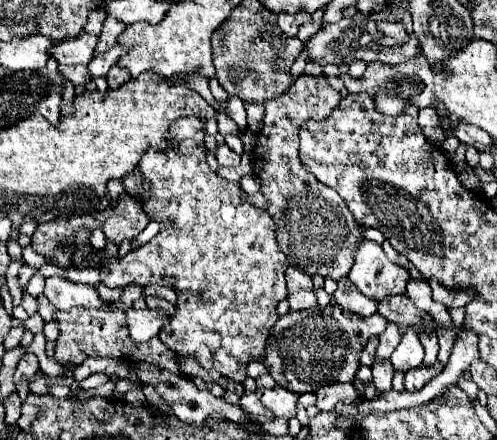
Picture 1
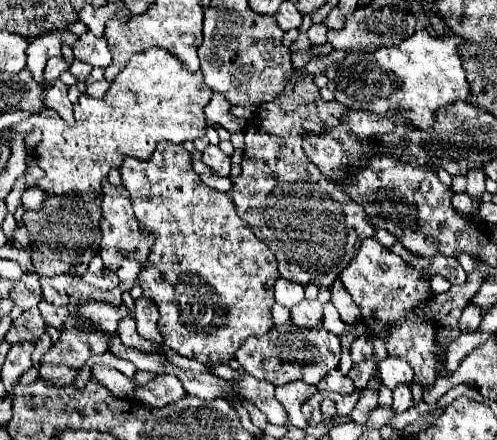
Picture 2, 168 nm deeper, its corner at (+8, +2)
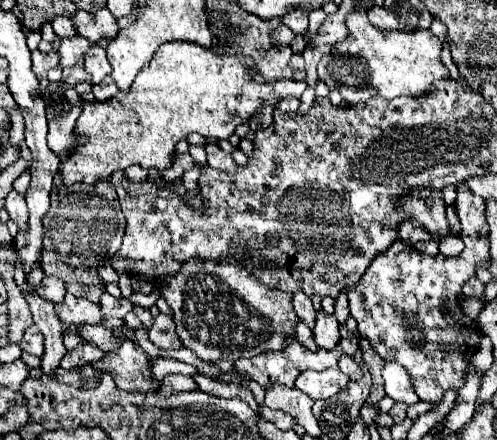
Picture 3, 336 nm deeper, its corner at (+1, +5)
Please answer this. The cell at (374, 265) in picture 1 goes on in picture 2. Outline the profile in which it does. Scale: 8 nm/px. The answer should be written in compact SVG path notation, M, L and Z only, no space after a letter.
M364 239L358 255L340 273L340 279L354 303L360 307L364 323L374 333L378 333L382 327L390 327L390 335L386 337L388 355L408 359L414 371L414 381L428 387L436 381L436 323L432 319L420 319L412 313L416 305L422 305L428 297L432 297L428 279L424 279L422 273L424 271L410 267L398 255L392 255L388 247L376 243L374 239Z

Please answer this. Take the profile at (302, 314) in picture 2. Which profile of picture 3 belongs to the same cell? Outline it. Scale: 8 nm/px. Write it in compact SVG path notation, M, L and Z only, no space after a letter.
M317 312L317 322L313 328L313 338L319 348L333 350L341 338L339 334L339 322L335 316L329 316L325 312Z

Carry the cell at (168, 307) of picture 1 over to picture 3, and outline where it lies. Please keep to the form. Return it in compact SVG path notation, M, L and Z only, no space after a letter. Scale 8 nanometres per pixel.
M159 314L155 318L153 326L149 328L149 338L161 350L177 350L177 348L183 348L183 342L181 342L181 338L175 332L175 322L167 314Z

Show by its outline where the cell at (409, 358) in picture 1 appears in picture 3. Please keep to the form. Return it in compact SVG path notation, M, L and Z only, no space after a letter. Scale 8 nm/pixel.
M385 364L383 380L385 380L385 394L395 402L403 402L407 406L419 402L419 398L415 396L415 390L411 388L407 370L399 368L399 364Z

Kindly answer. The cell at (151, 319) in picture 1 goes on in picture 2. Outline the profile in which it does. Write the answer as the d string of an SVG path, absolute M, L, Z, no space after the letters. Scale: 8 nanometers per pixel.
M86 303L76 309L84 319L90 319L94 325L108 333L116 333L118 323L128 317L132 311L126 305L106 305L106 303Z

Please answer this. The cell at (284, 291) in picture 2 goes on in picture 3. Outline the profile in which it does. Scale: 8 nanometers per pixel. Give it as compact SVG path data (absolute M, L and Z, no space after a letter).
M297 292L297 294L293 294L293 306L295 306L295 312L297 312L299 320L303 324L307 324L309 330L313 330L313 326L315 326L315 310L311 306L311 298L303 296L303 292Z

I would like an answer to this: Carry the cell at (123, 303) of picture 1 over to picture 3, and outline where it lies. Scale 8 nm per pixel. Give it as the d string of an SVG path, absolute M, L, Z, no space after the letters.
M45 276L37 292L39 292L39 296L45 298L45 300L59 302L59 300L63 300L63 296L65 296L67 290L65 290L63 280L59 280L59 278L51 278L51 276Z

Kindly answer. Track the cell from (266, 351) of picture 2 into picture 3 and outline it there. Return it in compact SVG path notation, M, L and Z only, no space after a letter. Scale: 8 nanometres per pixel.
M341 326L341 340L339 340L339 348L331 350L331 352L325 352L325 350L319 350L319 352L311 352L307 350L297 338L287 338L287 348L281 350L281 352L267 352L267 354L259 354L255 358L241 358L233 364L233 372L245 376L247 380L251 382L257 382L259 386L263 386L265 390L269 390L273 384L283 384L283 386L289 386L293 388L295 386L295 378L299 372L311 368L311 370L325 370L325 368L331 368L337 364L339 356L345 352L345 354L353 354L355 350L359 348L359 336L355 336L353 332L349 332L345 326Z

